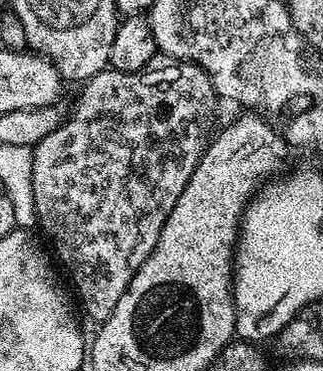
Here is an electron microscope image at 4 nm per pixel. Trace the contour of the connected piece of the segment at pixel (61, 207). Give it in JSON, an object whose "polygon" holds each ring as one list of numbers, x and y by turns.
{"polygon":[[160,53,143,69,106,69,84,80,82,87,73,112,69,111,58,128,32,148,31,189,40,234,47,243,49,238,56,262,69,270,68,282,71,287,73,282,75,295,77,290,80,310,100,325,115,313,115,305,131,285,131,277,151,257,179,193,191,181,191,173,195,173,195,165,199,165,211,138,209,126,219,96,202,67]]}

